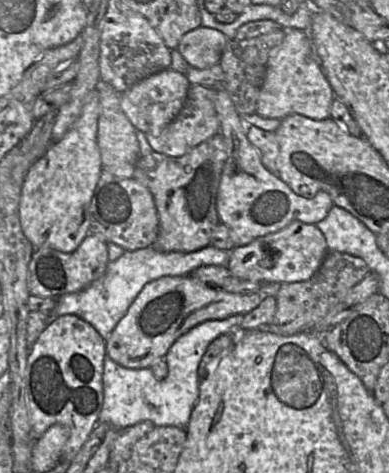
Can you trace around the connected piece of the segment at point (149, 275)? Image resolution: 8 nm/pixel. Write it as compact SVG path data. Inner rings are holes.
M155 246L136 251L125 251L115 261L110 261L104 275L83 290L57 298L54 316L66 314L76 315L90 323L106 340L126 315L128 308L148 283L162 277L190 275L197 268L207 265L227 266L230 251L217 249L213 246L201 250L184 252L163 252Z

